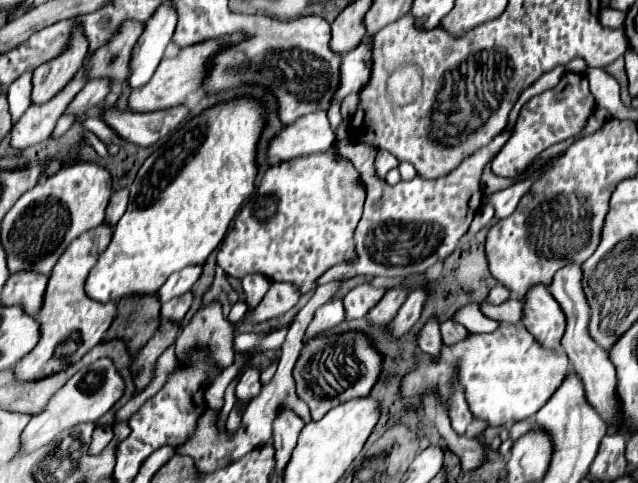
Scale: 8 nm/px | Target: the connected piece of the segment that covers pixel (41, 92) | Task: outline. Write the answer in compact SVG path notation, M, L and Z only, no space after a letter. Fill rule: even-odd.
M75 25L61 55L33 71L33 103L45 103L57 95L57 91L61 91L61 87L65 87L65 83L69 83L69 79L79 71L87 51L89 41L81 27Z

